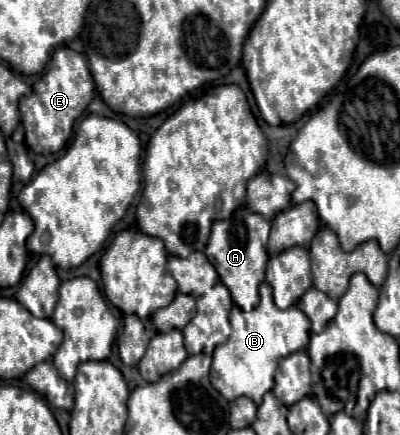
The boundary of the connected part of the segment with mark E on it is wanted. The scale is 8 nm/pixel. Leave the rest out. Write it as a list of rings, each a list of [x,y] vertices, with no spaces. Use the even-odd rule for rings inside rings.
[[[67,46],[59,48],[47,66],[47,72],[33,84],[33,94],[23,98],[19,104],[27,146],[37,154],[59,152],[71,138],[75,120],[83,114],[93,96],[95,82],[91,78],[85,54],[79,54]]]

